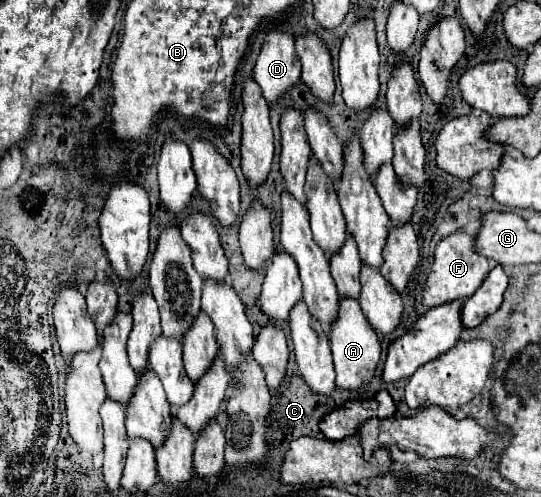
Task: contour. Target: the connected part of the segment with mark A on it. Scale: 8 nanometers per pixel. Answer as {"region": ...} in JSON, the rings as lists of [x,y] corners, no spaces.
{"region":[[[339,298],[339,310],[337,318],[331,322],[329,342],[331,342],[333,366],[337,372],[337,386],[341,390],[357,390],[359,386],[365,386],[375,374],[377,362],[381,358],[381,344],[377,332],[371,328],[367,316],[363,314],[355,298]]]}

